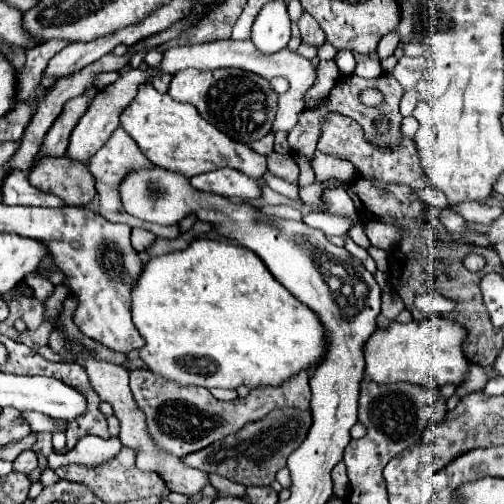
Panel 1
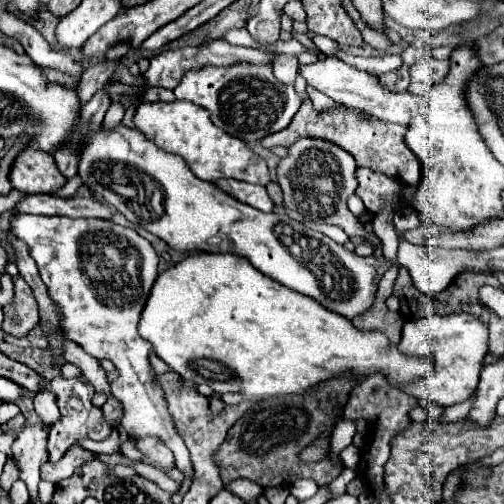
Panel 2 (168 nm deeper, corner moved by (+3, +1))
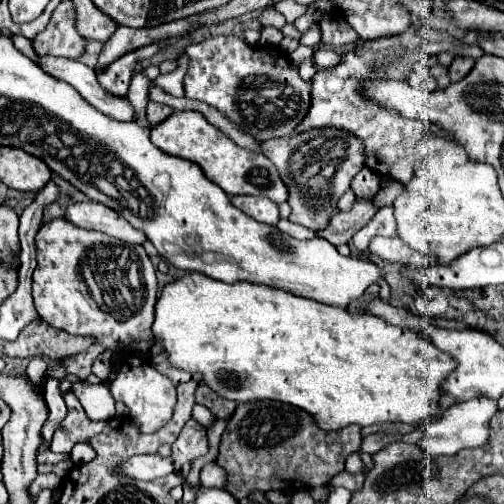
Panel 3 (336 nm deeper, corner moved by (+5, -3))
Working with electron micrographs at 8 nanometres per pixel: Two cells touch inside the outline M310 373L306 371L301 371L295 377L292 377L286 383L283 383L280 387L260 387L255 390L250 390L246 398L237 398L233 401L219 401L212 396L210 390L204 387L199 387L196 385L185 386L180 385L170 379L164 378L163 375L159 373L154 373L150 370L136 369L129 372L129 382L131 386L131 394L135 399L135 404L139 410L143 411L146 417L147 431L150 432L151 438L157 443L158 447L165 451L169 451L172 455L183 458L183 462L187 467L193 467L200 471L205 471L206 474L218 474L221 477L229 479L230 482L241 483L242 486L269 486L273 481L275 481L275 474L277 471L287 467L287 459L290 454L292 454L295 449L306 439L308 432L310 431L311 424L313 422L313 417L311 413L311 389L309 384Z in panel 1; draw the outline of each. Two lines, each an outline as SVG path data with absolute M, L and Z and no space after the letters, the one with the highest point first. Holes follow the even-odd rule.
M143 368L130 371L129 382L135 404L145 414L147 431L150 432L151 438L158 447L183 458L205 449L228 435L233 435L251 421L263 419L273 409L311 408L309 376L309 372L301 371L280 387L260 387L250 390L246 398L237 398L233 401L219 401L204 387L180 385L159 373Z
M311 408L273 409L263 419L247 423L233 435L228 435L201 451L186 455L183 462L187 467L205 471L206 474L218 474L234 484L241 483L246 487L269 486L275 481L277 471L287 467L288 456L306 439L312 422Z

